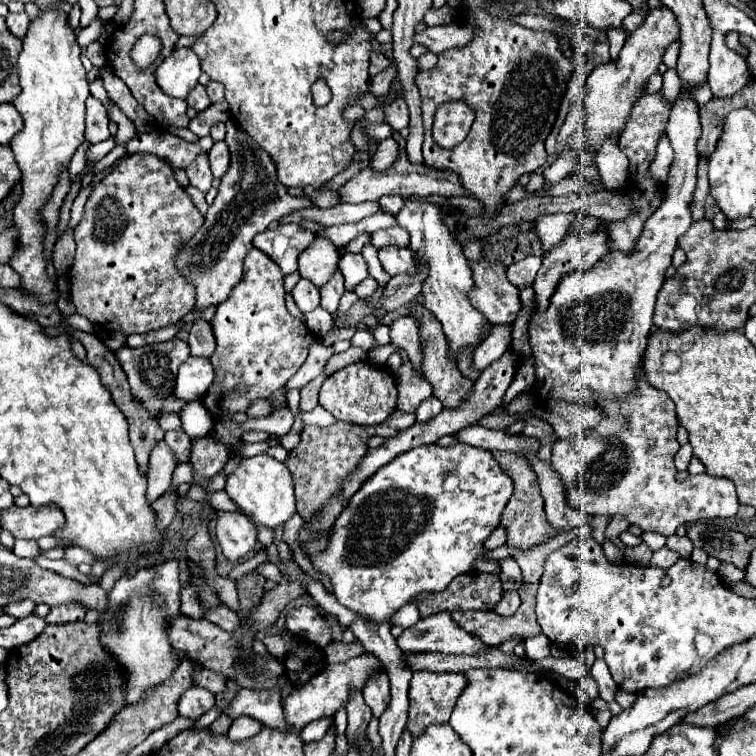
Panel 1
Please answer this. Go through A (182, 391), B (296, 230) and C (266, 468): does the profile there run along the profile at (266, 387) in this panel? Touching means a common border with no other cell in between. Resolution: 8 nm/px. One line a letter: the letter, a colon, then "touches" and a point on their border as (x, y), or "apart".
A: touches (213, 377)
B: touches (270, 258)
C: apart

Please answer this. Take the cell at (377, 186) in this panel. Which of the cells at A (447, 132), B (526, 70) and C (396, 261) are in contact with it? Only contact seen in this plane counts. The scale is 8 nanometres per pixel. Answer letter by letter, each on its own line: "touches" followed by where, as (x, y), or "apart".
A: apart
B: touches (453, 173)
C: apart

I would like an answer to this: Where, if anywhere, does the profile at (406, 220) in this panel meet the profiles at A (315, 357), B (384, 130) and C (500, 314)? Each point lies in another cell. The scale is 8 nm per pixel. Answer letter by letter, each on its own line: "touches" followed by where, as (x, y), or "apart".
A: apart
B: apart
C: touches (471, 290)

